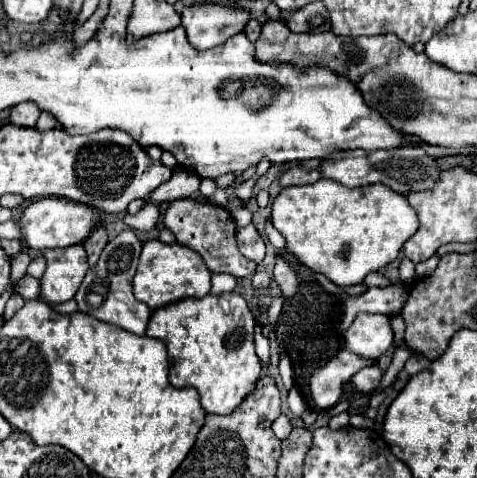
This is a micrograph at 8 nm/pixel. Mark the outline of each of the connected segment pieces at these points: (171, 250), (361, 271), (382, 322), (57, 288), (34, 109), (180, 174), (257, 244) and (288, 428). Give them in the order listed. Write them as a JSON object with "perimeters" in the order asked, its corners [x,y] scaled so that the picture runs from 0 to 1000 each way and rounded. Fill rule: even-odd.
{"perimeters":[[[[329,500],[300,508],[291,559],[279,584],[279,617],[291,630],[308,634],[312,646],[329,646],[392,621],[426,626],[438,613],[438,605],[442,605],[442,567],[434,563],[434,554],[426,554],[426,542],[417,538],[417,529],[375,508],[346,513]]],[[[669,374],[665,383],[652,387],[593,395],[572,421],[568,467],[597,496],[606,529],[614,529],[648,563],[677,571],[702,596],[748,596],[774,571],[795,567],[799,559],[820,550],[836,533],[845,508],[878,475],[870,437],[862,437],[853,412],[820,404],[811,387],[769,387],[761,395],[727,395],[694,374]]],[[[753,659],[740,680],[719,697],[719,726],[753,747],[769,747],[769,755],[790,755],[824,718],[824,692],[816,684],[816,663],[807,659]]],[[[174,513],[103,521],[90,525],[90,533],[99,542],[99,563],[86,579],[86,626],[99,634],[132,634],[153,626],[187,567]]],[[[57,211],[57,215],[31,220],[31,224],[23,228],[19,249],[23,249],[23,257],[44,262],[44,266],[69,266],[69,262],[78,257],[82,241],[86,241],[86,228],[82,228],[69,211]]],[[[384,354],[384,358],[367,358],[358,379],[350,379],[333,395],[325,395],[312,408],[312,421],[325,429],[342,429],[346,421],[358,425],[367,416],[400,412],[413,395],[417,395],[417,370],[409,370],[409,362]]],[[[530,471],[497,479],[497,513],[501,513],[501,525],[518,542],[526,542],[535,550],[551,546],[551,538],[556,538],[556,504],[551,504],[551,496],[539,487],[539,479]]],[[[589,866],[568,891],[574,908],[587,921],[600,918],[610,906],[614,891],[604,870]]]]}

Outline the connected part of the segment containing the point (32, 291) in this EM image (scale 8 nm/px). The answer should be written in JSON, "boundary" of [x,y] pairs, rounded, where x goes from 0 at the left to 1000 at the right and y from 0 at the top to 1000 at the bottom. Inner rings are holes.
{"boundary":[[[48,579],[48,584],[31,596],[31,609],[36,609],[48,626],[69,626],[69,621],[82,621],[82,584],[69,584],[69,579]]]}

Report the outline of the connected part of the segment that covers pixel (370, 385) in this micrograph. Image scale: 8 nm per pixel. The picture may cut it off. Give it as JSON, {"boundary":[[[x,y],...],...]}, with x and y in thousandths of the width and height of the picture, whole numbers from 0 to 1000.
{"boundary":[[[778,764],[778,768],[757,772],[753,780],[744,780],[744,789],[736,789],[736,805],[753,822],[774,822],[778,814],[786,814],[795,805],[799,789],[803,789],[803,776],[790,764]]]}

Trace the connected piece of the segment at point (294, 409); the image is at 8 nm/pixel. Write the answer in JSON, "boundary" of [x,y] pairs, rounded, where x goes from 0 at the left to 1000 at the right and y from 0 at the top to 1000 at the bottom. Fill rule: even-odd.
{"boundary":[[[610,814],[610,818],[606,818],[606,856],[610,856],[610,864],[614,864],[623,877],[631,877],[635,864],[644,860],[627,814]]]}

